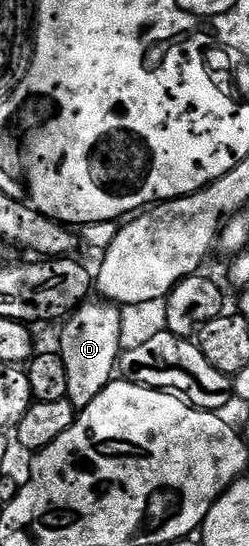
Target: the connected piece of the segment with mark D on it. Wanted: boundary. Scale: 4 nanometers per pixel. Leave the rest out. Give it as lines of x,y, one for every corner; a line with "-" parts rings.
91,299
79,306
62,322
63,334
59,337
57,352
63,358
67,379
69,379
69,391
66,400
75,406
76,410
89,407
101,391
116,376
119,355
122,350
121,327
122,308
112,305
102,299

